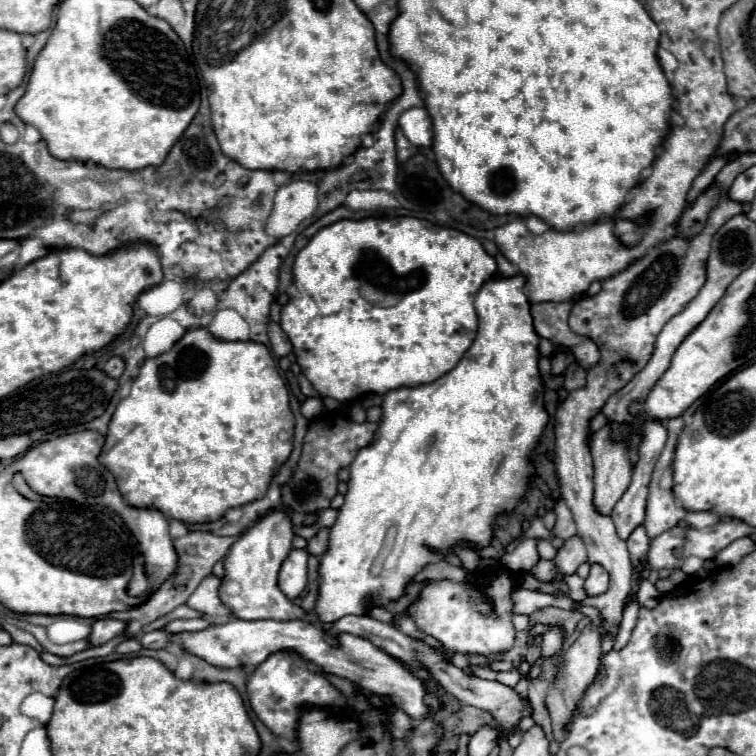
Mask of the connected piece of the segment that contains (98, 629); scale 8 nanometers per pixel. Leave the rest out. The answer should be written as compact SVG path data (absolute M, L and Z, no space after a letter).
M101 618L93 624L93 632L89 636L89 642L93 646L101 646L105 642L109 642L115 636L121 636L127 628L127 622L117 620L117 618Z

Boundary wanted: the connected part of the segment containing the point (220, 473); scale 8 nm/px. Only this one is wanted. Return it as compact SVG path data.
M191 328L191 330L187 330L187 334L179 342L173 344L173 348L169 352L165 352L157 358L145 360L139 376L133 380L131 394L117 404L117 410L109 422L109 432L107 432L99 462L115 476L119 492L129 506L153 508L153 510L163 512L167 518L175 518L175 520L181 520L185 524L215 522L225 514L225 510L235 508L235 506L243 506L247 502L253 502L253 500L259 500L265 496L265 492L271 484L271 478L279 472L279 468L285 464L285 460L291 454L293 426L295 426L295 420L293 420L293 414L289 408L287 388L285 388L285 384L283 384L283 380L275 368L275 362L273 362L269 350L263 344L257 344L251 340L247 340L247 342L221 340L219 342L205 328Z

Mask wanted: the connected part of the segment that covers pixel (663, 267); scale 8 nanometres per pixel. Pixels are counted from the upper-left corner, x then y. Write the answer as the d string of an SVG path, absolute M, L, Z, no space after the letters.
M721 192L717 206L709 212L703 230L691 238L675 234L673 238L653 246L643 258L629 264L623 272L607 278L597 296L577 302L569 314L571 332L591 338L601 350L601 362L587 372L587 386L573 390L557 410L555 424L555 468L561 484L561 494L577 524L577 536L589 552L589 564L601 564L611 576L611 588L605 594L585 598L585 606L599 610L599 636L617 638L625 604L633 592L633 566L629 562L627 544L619 540L613 520L599 514L593 504L593 456L591 456L591 420L603 410L605 402L623 388L637 372L645 368L655 350L655 340L661 328L679 314L703 288L707 280L709 244L715 232L733 216L743 214L743 204Z

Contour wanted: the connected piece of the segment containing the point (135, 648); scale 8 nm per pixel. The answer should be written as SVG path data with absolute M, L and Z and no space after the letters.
M131 638L131 640L123 640L119 646L117 646L117 652L119 654L133 654L133 652L139 652L143 646L137 638Z

